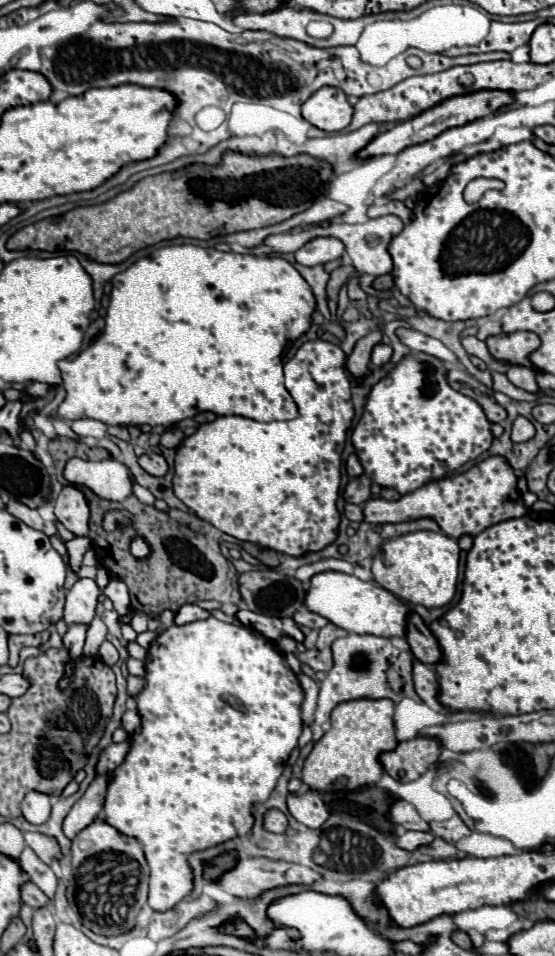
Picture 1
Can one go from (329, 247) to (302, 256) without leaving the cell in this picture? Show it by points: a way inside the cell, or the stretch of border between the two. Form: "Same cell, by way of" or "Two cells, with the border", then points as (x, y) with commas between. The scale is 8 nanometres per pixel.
Same cell, by way of (315, 257)

